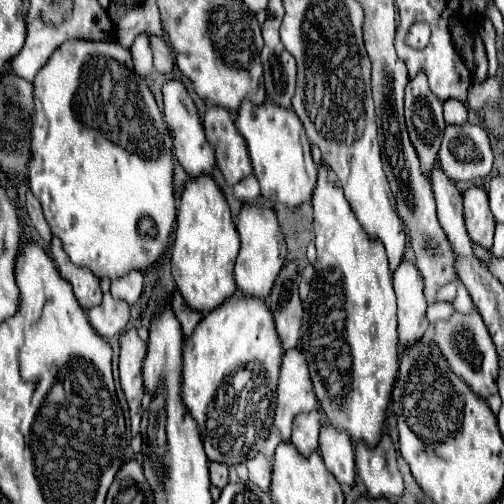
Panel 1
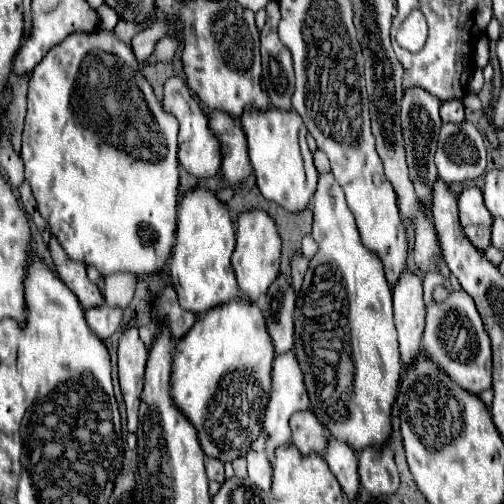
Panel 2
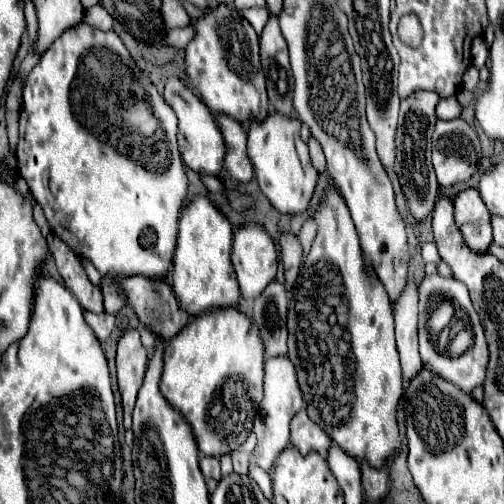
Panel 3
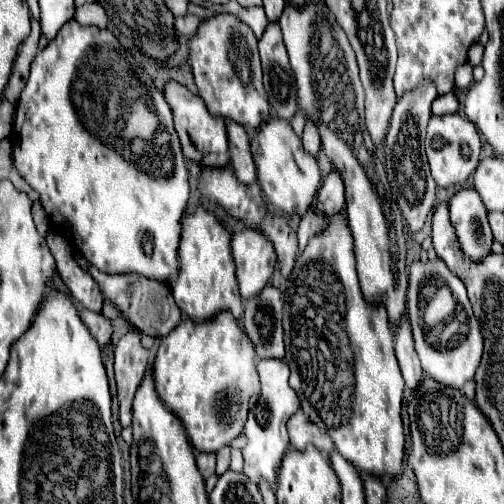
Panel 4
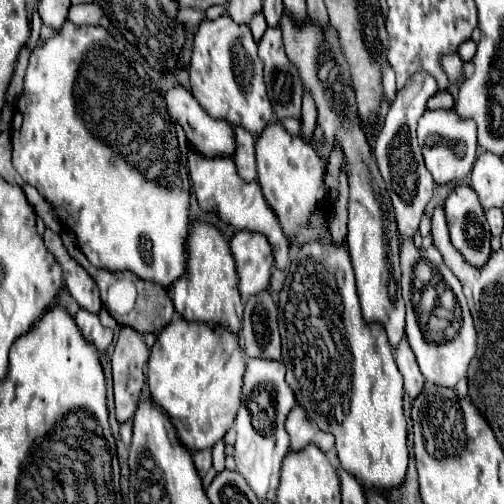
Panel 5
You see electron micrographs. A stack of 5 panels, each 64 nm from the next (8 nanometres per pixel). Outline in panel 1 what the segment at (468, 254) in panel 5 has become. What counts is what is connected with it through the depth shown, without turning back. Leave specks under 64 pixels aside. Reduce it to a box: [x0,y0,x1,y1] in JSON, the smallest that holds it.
[462,188,494,248]

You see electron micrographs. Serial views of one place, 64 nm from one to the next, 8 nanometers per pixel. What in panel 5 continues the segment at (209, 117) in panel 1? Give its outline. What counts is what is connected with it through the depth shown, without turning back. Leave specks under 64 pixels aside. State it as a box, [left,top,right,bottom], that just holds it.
[234,128,256,182]

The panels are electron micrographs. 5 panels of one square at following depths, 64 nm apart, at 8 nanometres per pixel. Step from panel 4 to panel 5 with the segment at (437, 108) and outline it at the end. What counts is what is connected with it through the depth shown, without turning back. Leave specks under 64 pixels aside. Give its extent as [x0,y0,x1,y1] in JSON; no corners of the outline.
[428,90,454,108]

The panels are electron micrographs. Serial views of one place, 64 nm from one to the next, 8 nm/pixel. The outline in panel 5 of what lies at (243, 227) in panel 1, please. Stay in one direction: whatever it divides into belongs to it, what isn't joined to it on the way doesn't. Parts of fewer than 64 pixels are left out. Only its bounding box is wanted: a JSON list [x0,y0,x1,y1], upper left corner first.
[230,232,272,298]

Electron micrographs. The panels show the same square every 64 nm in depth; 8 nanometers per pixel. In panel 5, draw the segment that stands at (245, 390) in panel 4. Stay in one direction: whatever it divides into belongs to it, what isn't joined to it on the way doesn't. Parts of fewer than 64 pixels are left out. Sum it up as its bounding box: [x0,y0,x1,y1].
[148,316,244,450]

